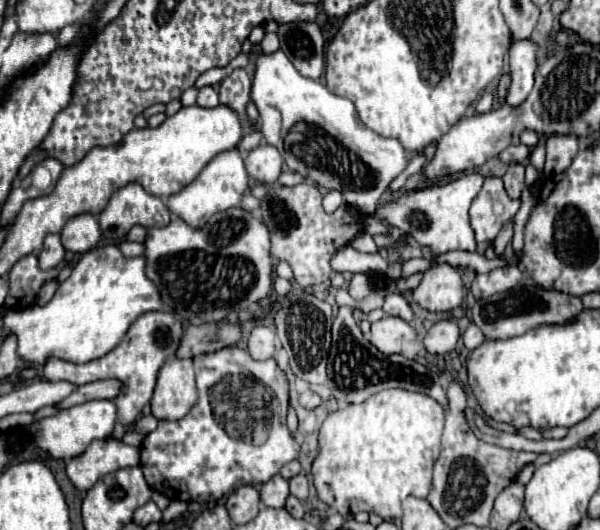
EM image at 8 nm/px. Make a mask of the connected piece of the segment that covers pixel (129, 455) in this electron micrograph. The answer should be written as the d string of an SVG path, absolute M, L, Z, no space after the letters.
M108 437L92 441L82 455L70 459L66 465L66 475L76 489L88 491L102 475L136 465L140 465L140 449L124 445L120 439Z

